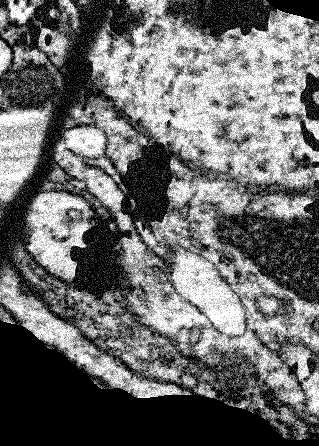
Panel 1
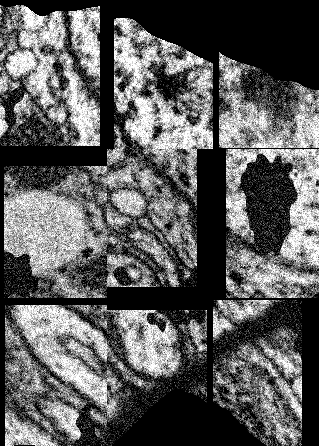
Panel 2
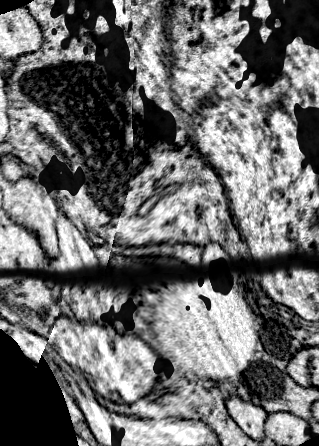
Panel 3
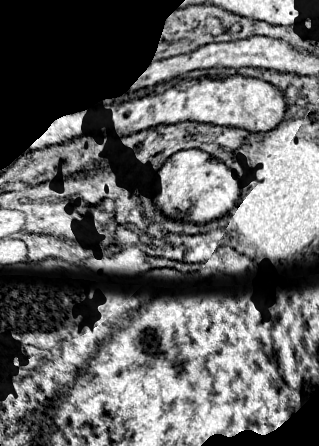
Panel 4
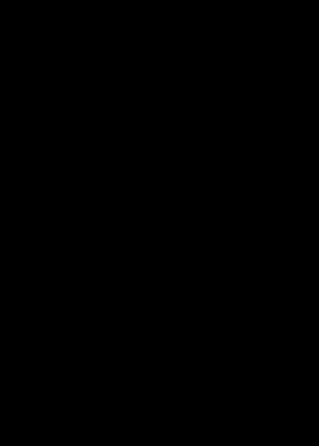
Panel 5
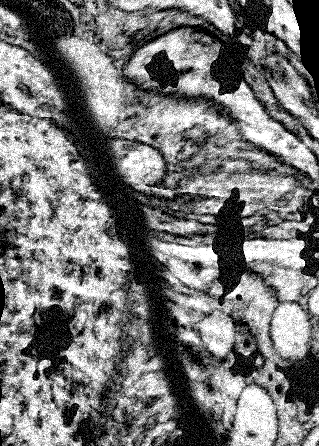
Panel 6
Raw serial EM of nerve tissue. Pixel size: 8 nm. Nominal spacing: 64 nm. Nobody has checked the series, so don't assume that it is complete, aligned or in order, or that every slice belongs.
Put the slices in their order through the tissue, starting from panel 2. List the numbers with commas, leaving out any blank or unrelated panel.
2, 1, 4, 3, 6

